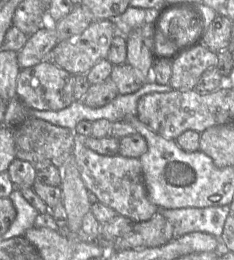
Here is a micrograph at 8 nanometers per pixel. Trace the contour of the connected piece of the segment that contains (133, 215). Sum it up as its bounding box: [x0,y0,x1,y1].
[74,136,158,223]

